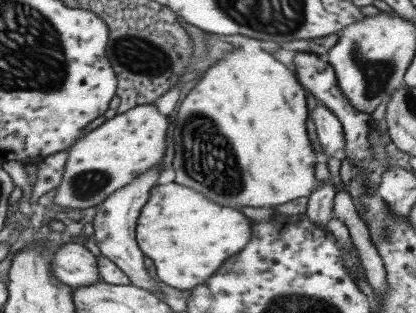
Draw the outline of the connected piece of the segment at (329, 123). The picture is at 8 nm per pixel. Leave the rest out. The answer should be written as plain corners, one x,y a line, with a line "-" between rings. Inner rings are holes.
320,101
315,110
308,112
316,126
317,141
327,156
335,156
345,148
345,131
337,115

